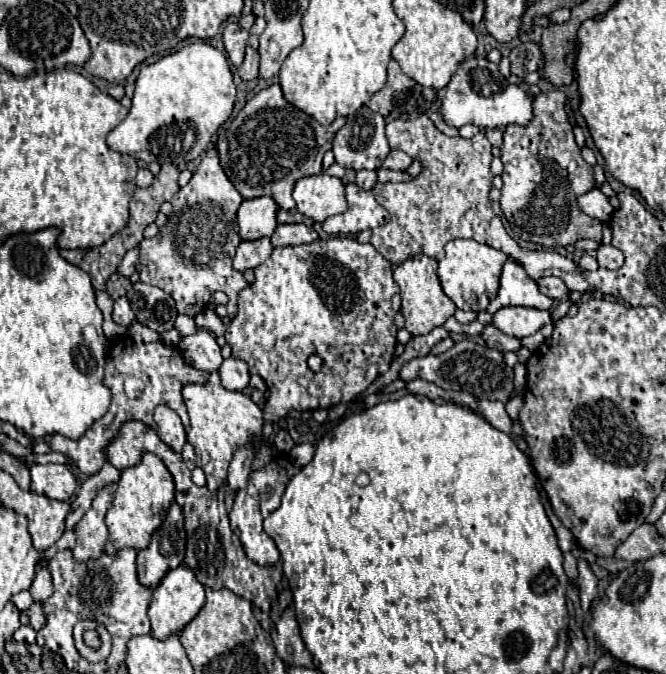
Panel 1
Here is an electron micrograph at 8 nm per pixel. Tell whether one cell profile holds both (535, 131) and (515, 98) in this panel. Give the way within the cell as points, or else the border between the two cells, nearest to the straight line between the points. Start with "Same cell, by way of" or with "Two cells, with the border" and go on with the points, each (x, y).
Two cells, with the border (504, 128), (508, 127), (510, 124), (528, 125), (533, 120), (533, 98)

